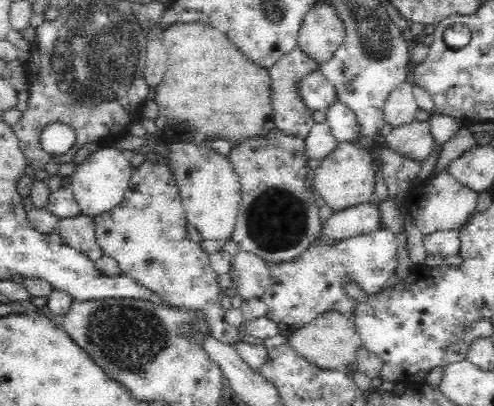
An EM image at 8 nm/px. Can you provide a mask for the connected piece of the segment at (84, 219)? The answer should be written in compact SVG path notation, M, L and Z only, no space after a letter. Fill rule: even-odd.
M81 213L62 218L58 226L66 245L75 247L93 261L97 261L104 254L96 241L94 216Z

